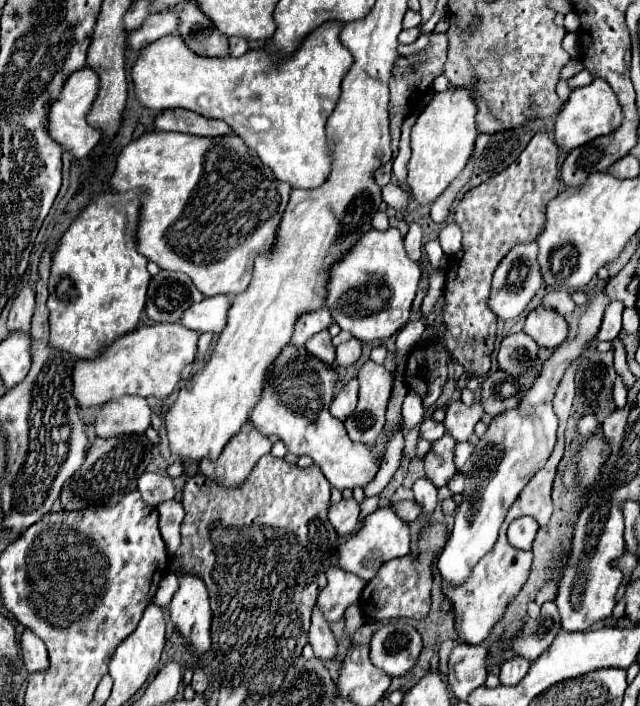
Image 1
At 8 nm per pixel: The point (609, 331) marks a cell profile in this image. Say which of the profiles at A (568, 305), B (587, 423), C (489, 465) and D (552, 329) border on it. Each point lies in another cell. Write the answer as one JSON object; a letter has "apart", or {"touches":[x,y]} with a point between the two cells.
{"A":"apart","B":"apart","C":{"touches":[601,319]},"D":"apart"}

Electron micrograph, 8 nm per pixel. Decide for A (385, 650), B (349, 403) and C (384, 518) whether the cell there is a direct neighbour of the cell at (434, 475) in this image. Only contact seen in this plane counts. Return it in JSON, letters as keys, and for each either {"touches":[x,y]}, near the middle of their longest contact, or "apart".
{"A":"apart","B":"apart","C":"apart"}

